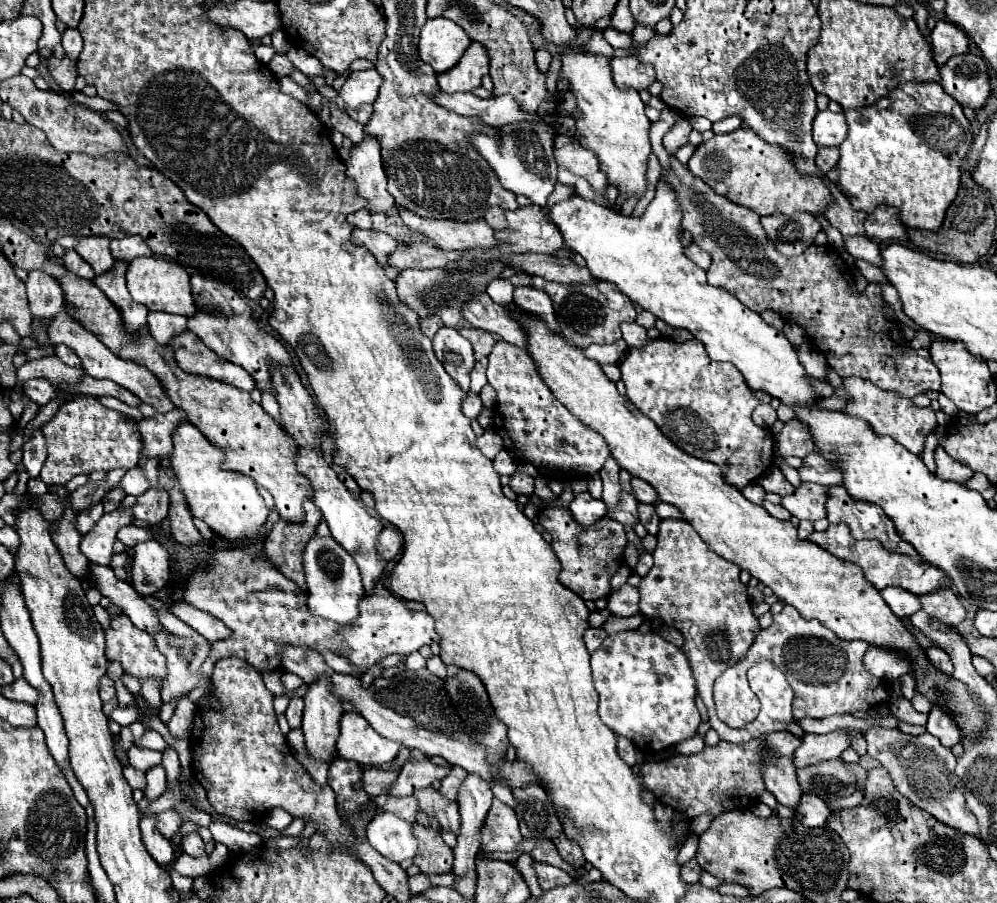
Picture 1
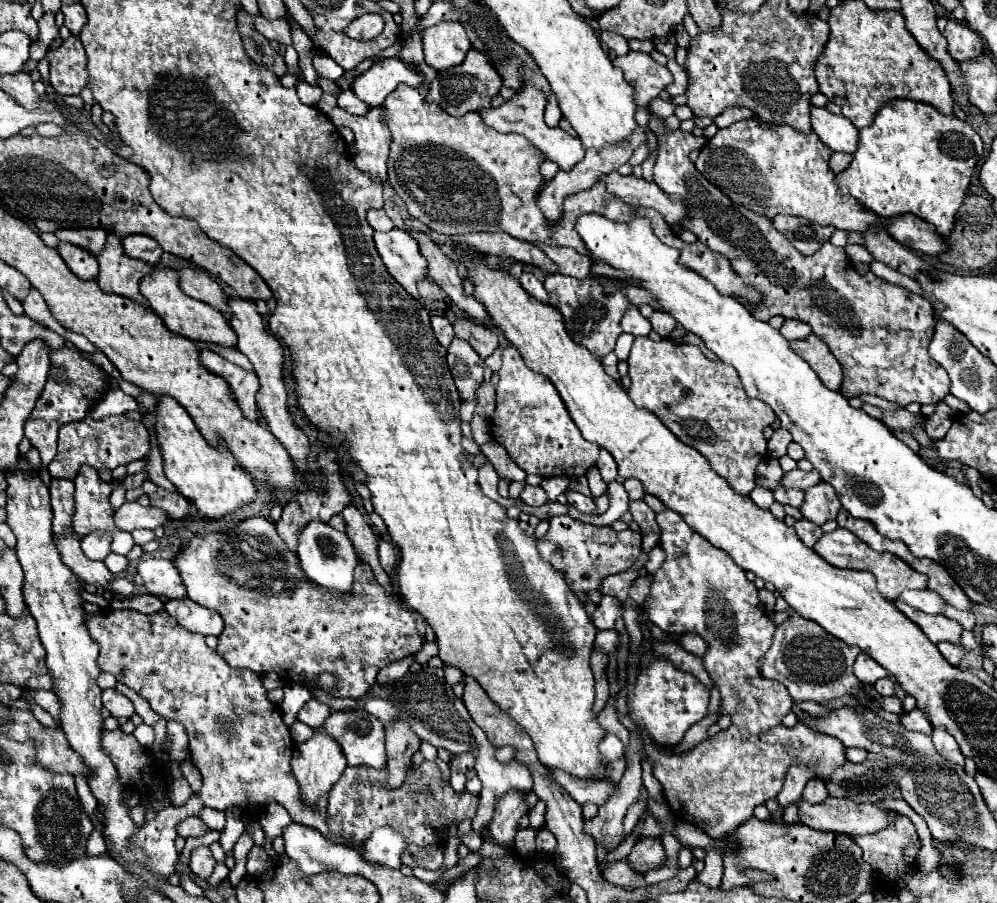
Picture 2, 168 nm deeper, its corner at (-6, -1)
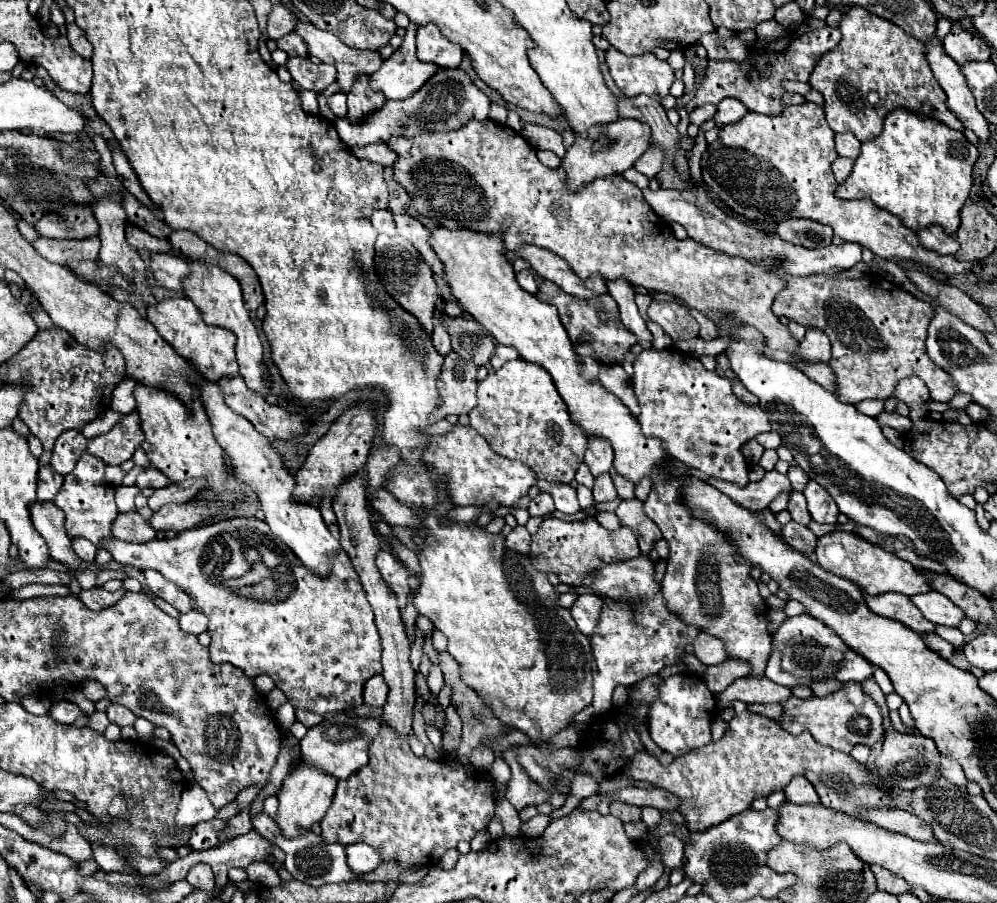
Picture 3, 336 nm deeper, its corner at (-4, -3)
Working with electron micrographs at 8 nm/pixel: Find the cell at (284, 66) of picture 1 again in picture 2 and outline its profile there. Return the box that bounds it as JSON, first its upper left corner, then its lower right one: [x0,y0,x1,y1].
[236,7,288,76]

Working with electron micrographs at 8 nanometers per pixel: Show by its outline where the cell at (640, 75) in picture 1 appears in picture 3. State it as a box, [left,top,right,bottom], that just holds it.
[606,48,674,102]

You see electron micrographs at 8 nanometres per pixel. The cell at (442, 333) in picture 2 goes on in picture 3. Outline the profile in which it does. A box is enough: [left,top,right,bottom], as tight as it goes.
[432,324,452,356]

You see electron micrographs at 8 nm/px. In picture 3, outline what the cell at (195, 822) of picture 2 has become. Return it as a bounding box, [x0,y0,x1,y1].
[190,818,228,850]

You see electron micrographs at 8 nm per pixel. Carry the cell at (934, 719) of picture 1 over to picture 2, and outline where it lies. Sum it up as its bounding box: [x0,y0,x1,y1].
[932,726,964,766]

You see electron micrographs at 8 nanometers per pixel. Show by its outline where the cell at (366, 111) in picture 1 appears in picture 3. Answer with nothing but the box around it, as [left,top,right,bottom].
[328,92,346,118]

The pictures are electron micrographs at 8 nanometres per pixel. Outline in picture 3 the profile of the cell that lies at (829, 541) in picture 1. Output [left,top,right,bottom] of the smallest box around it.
[814,530,930,596]

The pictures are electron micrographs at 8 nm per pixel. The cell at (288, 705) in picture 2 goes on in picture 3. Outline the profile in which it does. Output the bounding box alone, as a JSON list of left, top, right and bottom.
[278,702,296,730]

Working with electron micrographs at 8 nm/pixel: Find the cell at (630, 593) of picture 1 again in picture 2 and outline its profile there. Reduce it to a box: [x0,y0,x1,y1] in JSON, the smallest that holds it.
[590,596,624,630]

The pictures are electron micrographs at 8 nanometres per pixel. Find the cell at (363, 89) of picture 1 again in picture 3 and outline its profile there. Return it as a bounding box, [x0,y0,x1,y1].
[370,22,438,100]

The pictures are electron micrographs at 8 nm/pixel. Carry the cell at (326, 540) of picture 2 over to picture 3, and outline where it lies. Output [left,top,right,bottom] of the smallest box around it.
[200,382,340,576]

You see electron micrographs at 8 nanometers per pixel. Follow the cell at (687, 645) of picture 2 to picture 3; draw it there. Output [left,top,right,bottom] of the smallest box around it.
[694,632,728,666]

